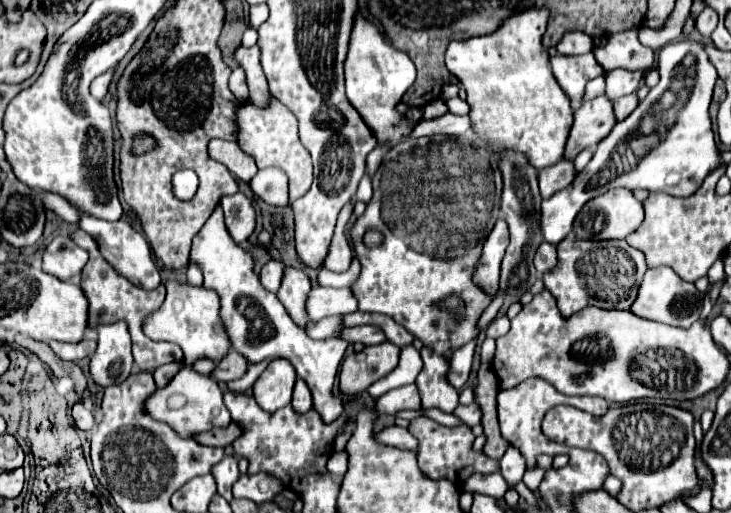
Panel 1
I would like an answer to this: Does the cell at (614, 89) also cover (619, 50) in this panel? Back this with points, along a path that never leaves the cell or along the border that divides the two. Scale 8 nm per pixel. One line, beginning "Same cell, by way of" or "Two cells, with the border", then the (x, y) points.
Two cells, with the border (606, 72), (614, 71), (615, 69), (626, 69), (627, 71), (644, 72)

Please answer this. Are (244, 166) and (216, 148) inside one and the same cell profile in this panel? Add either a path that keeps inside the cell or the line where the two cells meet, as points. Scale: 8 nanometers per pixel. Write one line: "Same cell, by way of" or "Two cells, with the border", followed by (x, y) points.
Same cell, by way of (229, 155)

